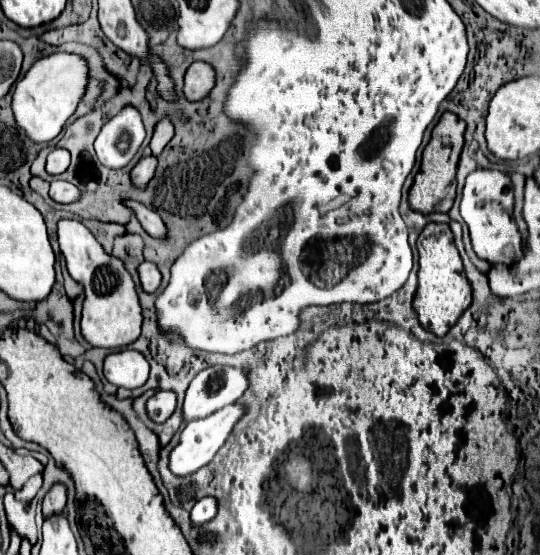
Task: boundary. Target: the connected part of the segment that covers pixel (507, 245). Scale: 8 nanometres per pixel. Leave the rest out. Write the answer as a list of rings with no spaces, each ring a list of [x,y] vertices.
[[[474,170],[468,174],[464,190],[462,190],[462,202],[460,202],[460,214],[464,222],[470,228],[472,248],[478,258],[496,264],[512,266],[522,260],[522,240],[518,226],[512,216],[514,208],[514,194],[512,194],[512,182],[506,174],[498,170]]]

